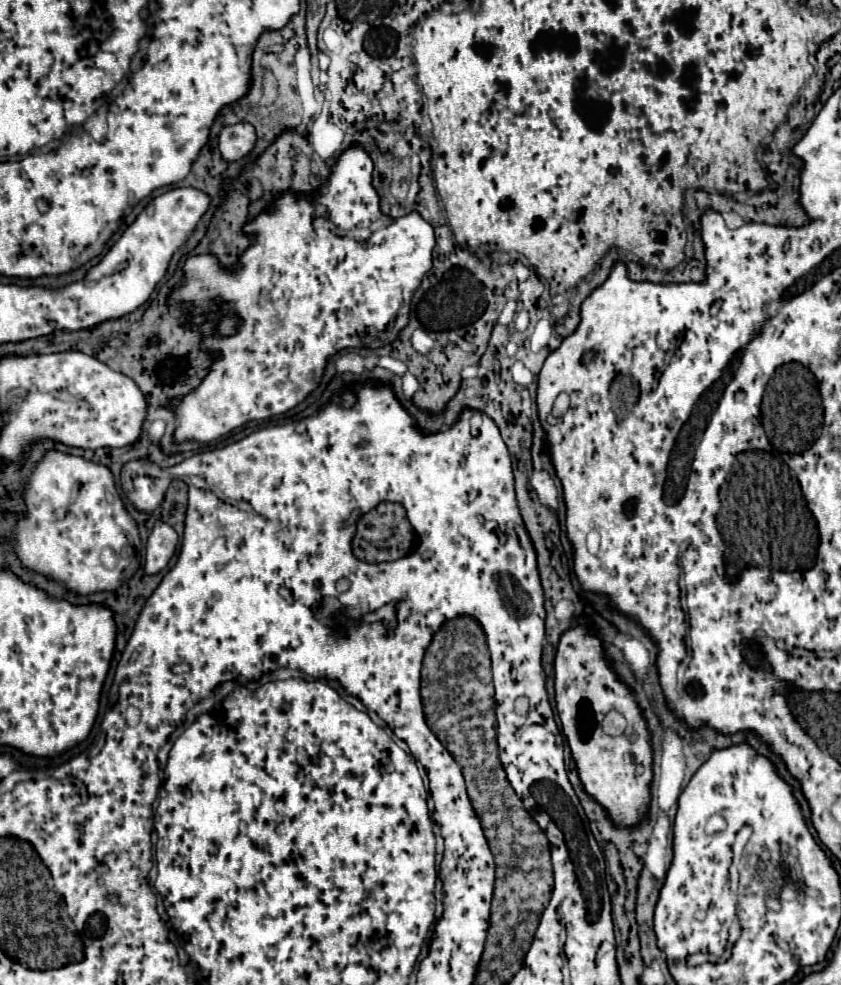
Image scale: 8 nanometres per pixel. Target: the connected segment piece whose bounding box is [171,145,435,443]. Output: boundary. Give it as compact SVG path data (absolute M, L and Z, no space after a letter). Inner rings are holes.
M353 145L349 147L341 157L339 161L333 165L331 169L331 175L329 175L329 181L327 181L327 187L325 187L325 193L319 195L319 197L295 197L291 193L283 195L281 199L275 201L273 209L269 213L261 213L259 217L255 217L249 225L245 225L245 233L253 233L255 235L255 243L241 255L239 259L239 271L237 273L227 273L225 269L221 269L219 261L211 255L199 255L199 257L189 257L183 271L185 271L185 283L181 289L177 289L175 293L171 293L171 301L175 299L181 299L181 301L191 301L195 305L195 313L193 313L193 321L197 327L201 327L203 331L203 347L207 351L221 351L223 355L217 357L217 361L213 363L213 369L209 371L209 375L203 379L201 387L197 391L193 391L191 395L187 395L185 399L181 401L173 401L173 407L177 411L177 431L175 431L175 441L189 441L189 439L195 439L195 441L213 441L229 431L233 431L235 427L241 427L245 425L247 421L253 421L253 419L267 419L267 417L273 417L273 415L279 415L279 413L285 413L289 409L293 409L297 403L301 403L321 381L321 375L323 375L323 369L325 369L325 363L327 363L327 357L335 355L337 351L345 349L345 347L381 347L385 343L391 343L399 331L407 325L409 321L409 303L411 303L411 295L413 291L419 287L423 275L431 269L433 265L433 247L435 247L435 233L433 233L433 227L419 215L419 213L409 213L401 219L391 219L387 215L383 215L379 211L379 195L377 191L373 189L371 185L371 173L373 173L373 163L371 163L371 157L359 147L359 145ZM215 301L223 303L221 309L227 311L227 309L235 309L235 313L243 319L243 325L239 329L237 335L233 337L225 337L225 339L217 339L213 337L213 325L215 325L215 313L211 315L203 315L203 311L211 309L215 305ZM369 335L373 337L375 341L363 341L363 337Z

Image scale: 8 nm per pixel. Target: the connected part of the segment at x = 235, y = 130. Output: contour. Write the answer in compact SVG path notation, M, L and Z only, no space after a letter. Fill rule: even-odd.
M237 123L237 125L231 125L231 127L223 127L221 133L219 133L221 157L227 163L239 161L253 151L255 141L257 141L255 129L249 123Z

